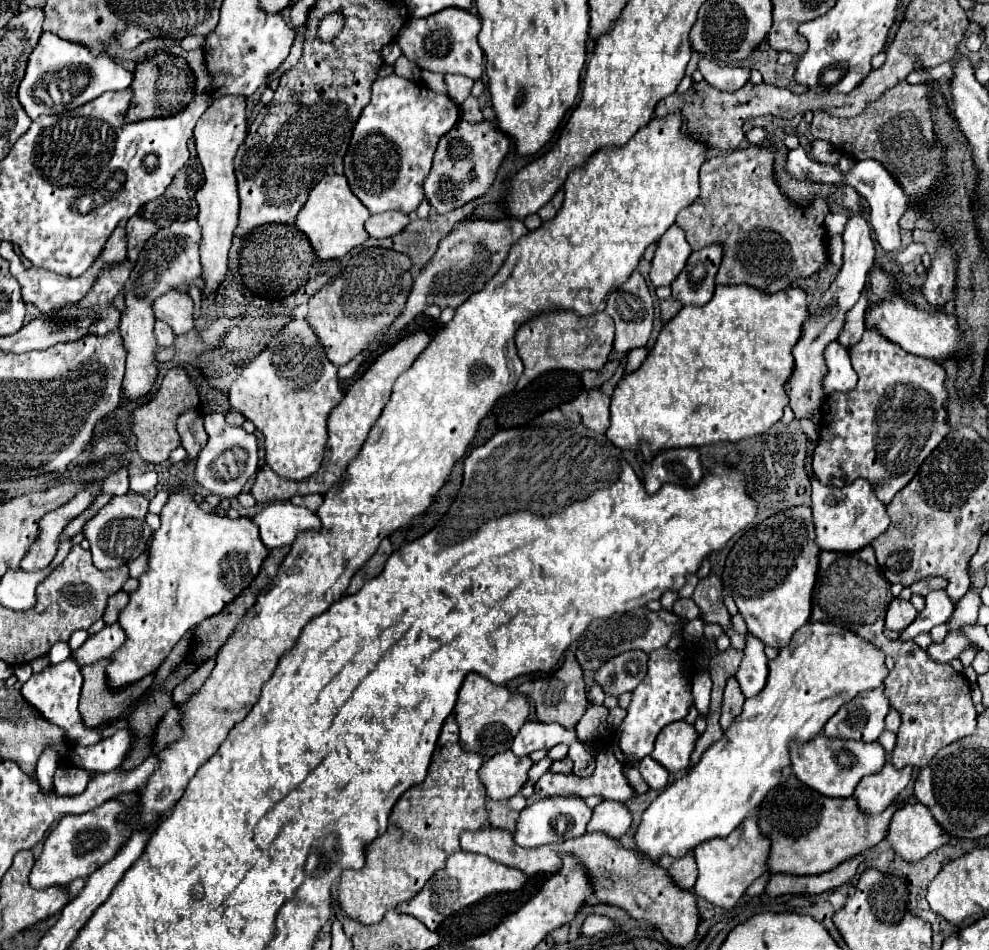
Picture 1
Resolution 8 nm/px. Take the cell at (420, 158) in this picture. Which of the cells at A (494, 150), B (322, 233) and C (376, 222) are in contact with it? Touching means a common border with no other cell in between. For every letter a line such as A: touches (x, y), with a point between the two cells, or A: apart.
A: touches (433, 156)
B: touches (355, 194)
C: touches (390, 210)

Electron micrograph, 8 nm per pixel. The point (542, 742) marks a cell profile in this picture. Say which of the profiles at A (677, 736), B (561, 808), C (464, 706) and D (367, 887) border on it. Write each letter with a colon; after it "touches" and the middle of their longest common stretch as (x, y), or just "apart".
A: apart
B: apart
C: touches (515, 735)
D: apart

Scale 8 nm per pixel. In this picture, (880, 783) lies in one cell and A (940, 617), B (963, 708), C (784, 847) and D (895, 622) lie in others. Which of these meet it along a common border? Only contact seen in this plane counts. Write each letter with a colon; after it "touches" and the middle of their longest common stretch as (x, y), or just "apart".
A: apart
B: touches (899, 768)
C: touches (865, 814)
D: apart

